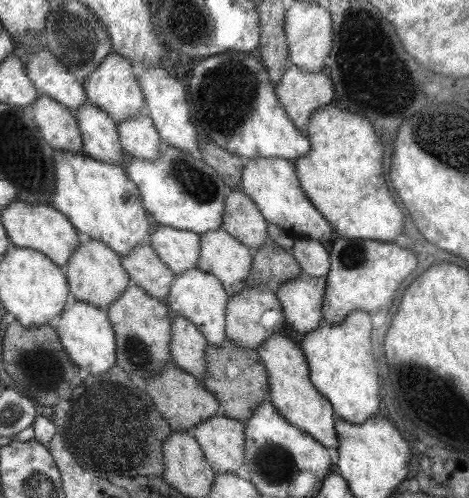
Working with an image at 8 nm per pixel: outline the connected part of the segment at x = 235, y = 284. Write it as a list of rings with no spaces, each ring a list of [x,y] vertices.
[[[222,228],[201,233],[200,240],[200,258],[196,267],[216,276],[228,296],[243,291],[249,285],[253,250]]]

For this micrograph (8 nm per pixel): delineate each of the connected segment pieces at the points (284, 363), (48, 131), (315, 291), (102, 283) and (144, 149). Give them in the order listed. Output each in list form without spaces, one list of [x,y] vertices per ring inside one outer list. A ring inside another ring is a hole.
[[[280,333],[271,335],[256,349],[264,370],[267,372],[271,404],[289,424],[293,424],[311,437],[316,437],[325,448],[337,450],[336,417],[329,400],[312,384],[308,376],[308,362],[289,338]]]
[[[42,94],[29,107],[41,136],[53,150],[83,153],[76,117],[64,104]]]
[[[301,275],[281,283],[275,292],[277,300],[281,302],[285,322],[301,332],[307,334],[319,327],[324,320],[321,311],[321,301],[325,294],[326,276]]]
[[[81,238],[79,245],[65,263],[65,276],[68,276],[69,292],[73,293],[74,300],[89,303],[101,310],[111,306],[113,300],[121,295],[125,287],[131,283],[131,278],[120,264],[120,257],[108,245],[98,240]]]
[[[145,108],[135,117],[119,123],[117,132],[120,133],[120,146],[125,154],[143,160],[157,157],[162,142]]]

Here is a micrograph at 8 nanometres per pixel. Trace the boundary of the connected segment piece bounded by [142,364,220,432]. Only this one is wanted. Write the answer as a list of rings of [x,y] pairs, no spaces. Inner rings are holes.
[[[169,364],[142,384],[157,412],[160,416],[165,416],[174,431],[188,432],[193,426],[212,418],[217,408],[220,408],[216,397],[204,388],[201,380],[178,369],[174,364]]]

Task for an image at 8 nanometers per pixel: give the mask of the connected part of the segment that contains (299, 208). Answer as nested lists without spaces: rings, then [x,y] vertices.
[[[277,157],[246,160],[241,172],[240,189],[256,203],[265,221],[277,225],[290,235],[309,237],[319,242],[331,238],[332,226],[305,196],[293,162]]]

